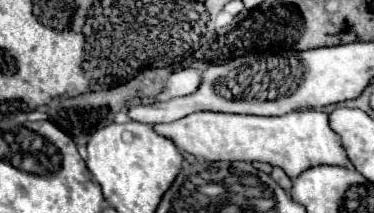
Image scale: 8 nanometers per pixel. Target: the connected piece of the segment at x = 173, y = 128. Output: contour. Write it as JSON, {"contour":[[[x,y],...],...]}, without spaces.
{"contour":[[[318,109],[292,111],[280,117],[196,111],[172,123],[154,123],[152,129],[158,135],[174,141],[180,151],[202,157],[206,161],[270,163],[282,167],[290,179],[296,179],[300,171],[316,165],[350,165],[344,149],[340,147],[340,139],[336,139],[328,127],[328,113]]]}

